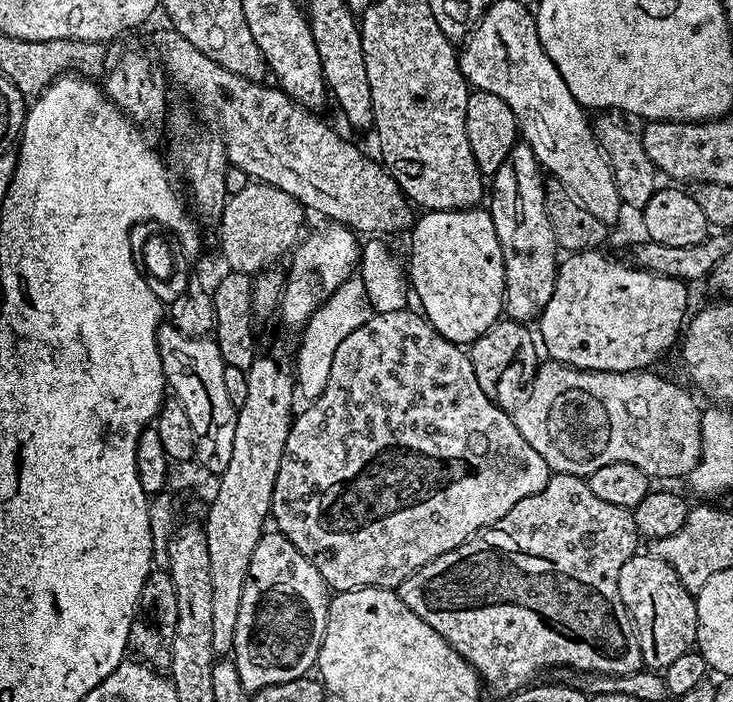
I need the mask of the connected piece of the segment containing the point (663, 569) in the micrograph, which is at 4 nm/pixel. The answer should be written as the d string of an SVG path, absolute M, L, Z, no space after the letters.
M631 556L618 574L618 594L636 627L645 669L663 670L680 655L693 651L698 626L696 597L682 586L678 574L662 558Z

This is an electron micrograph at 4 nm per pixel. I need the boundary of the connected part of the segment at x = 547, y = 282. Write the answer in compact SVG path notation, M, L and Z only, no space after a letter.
M517 142L490 180L490 211L504 259L504 307L513 320L532 322L554 294L558 245L544 205L546 176L530 145Z

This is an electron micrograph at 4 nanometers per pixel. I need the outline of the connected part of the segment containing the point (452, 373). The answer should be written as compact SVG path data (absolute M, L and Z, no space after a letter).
M403 310L396 313L375 313L343 339L338 350L334 352L334 362L330 362L330 378L326 390L316 400L307 405L305 412L295 413L290 434L286 438L286 450L282 450L282 462L278 466L278 478L274 478L271 519L276 520L275 527L295 548L309 560L322 574L325 584L333 593L349 592L359 588L399 589L400 583L422 566L434 562L442 554L465 544L477 532L491 528L498 523L522 498L538 494L546 486L550 475L548 464L522 438L515 419L508 416L495 403L493 397L487 396L478 386L478 374L470 362L467 351L459 344L452 344L432 329L419 311Z

